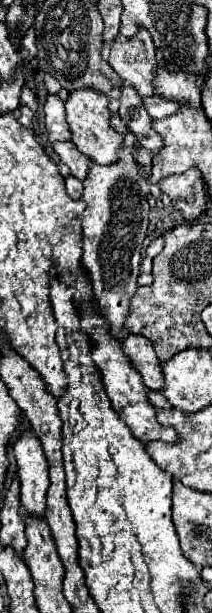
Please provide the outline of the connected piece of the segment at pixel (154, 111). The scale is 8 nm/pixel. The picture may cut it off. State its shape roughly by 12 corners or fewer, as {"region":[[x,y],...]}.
{"region":[[162,96],[142,98],[152,118],[166,118],[178,104]]}

